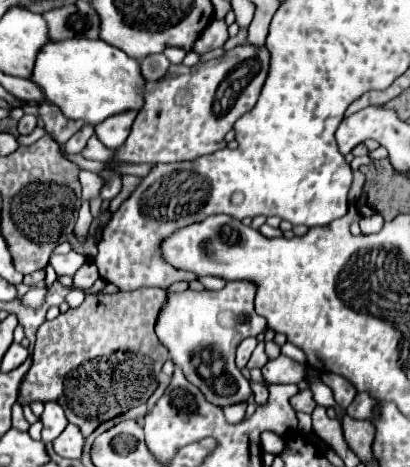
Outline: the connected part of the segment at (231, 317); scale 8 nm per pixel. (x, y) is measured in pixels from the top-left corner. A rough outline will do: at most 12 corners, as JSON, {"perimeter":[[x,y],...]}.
{"perimeter":[[252,281],[168,291],[156,335],[218,407],[246,401],[234,365],[266,331]]}

